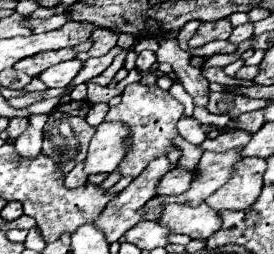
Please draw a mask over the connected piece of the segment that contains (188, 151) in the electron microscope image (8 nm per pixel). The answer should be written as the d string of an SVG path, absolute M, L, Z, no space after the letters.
M179 134L175 136L175 144L177 144L181 150L183 149L177 168L182 170L193 169L199 162L204 151L199 146L192 145L184 140Z

